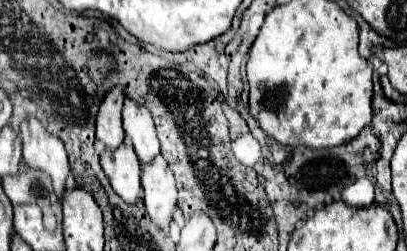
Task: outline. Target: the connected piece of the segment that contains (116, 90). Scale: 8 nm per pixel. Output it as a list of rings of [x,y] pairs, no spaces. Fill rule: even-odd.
[[[117,84],[113,86],[97,112],[97,140],[105,146],[105,148],[115,148],[123,142],[123,126],[121,126],[121,110],[123,110],[123,86]]]

